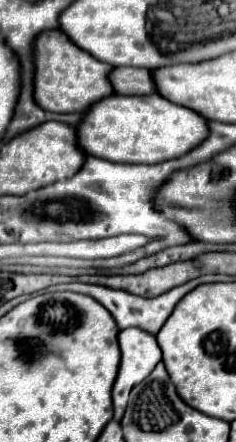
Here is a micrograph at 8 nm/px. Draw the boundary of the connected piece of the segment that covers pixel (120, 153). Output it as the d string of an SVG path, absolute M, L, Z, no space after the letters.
M159 93L143 97L115 95L91 107L77 131L79 145L87 155L95 155L115 163L155 165L181 157L189 149L193 149L193 145L201 145L207 139L207 119L199 117L183 105L167 101Z

